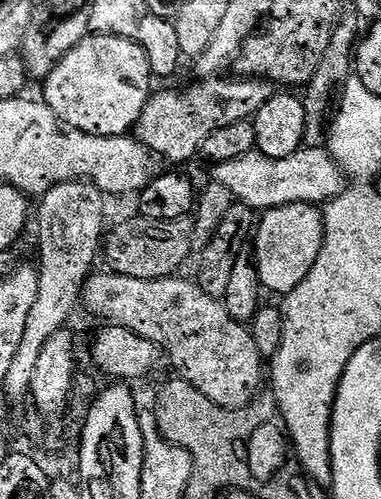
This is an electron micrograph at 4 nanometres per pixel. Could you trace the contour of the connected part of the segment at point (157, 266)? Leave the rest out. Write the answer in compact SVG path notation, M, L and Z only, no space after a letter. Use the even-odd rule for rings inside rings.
M137 217L109 229L102 250L116 274L138 279L162 279L173 277L193 253L193 217L175 218L172 221L150 220Z

